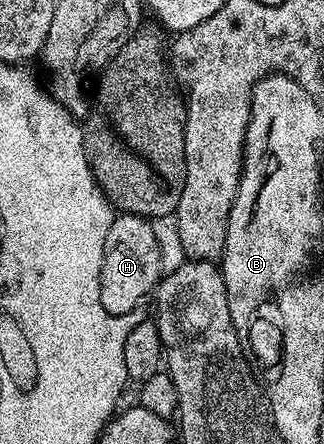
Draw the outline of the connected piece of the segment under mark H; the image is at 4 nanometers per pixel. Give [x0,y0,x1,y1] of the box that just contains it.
[102,213,163,311]

